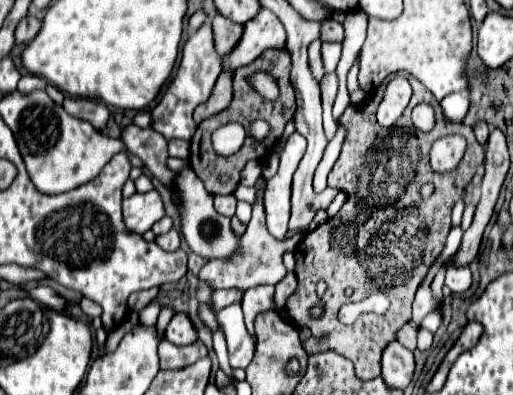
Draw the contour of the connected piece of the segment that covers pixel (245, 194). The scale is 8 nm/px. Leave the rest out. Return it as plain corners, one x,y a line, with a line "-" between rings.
240,186
236,192
234,192
234,196
238,198
238,200
244,200
244,202
248,202
248,204
254,204
256,202
256,186

